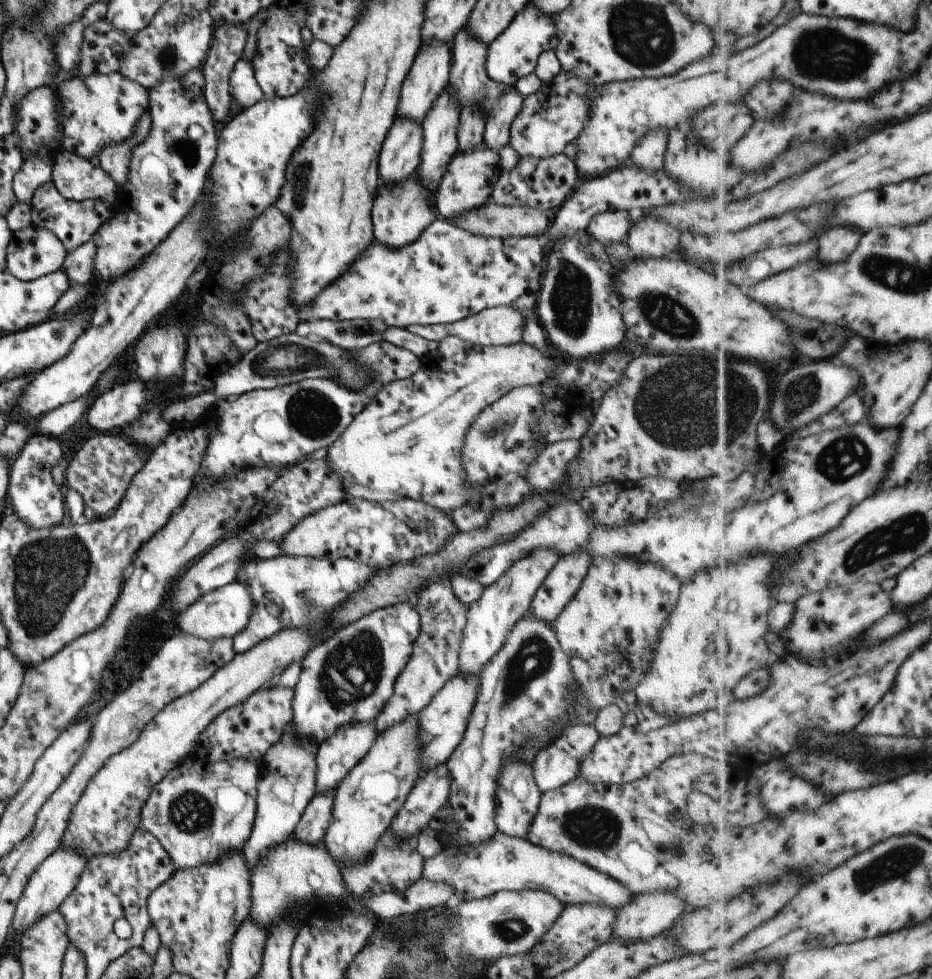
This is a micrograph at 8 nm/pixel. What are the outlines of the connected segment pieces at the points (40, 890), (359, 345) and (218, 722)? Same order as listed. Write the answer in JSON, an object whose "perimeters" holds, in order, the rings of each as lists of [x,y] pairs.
{"perimeters":[[[[64,846],[48,856],[28,879],[28,884],[26,884],[26,888],[24,888],[24,892],[16,905],[11,932],[22,934],[30,926],[34,926],[36,920],[40,920],[42,916],[57,910],[62,901],[66,900],[66,897],[70,896],[70,892],[76,888],[82,872],[86,868],[86,862],[88,862],[88,858],[82,856],[82,852],[76,852],[72,848],[64,848]]],[[[315,320],[300,321],[296,327],[296,334],[301,337],[316,334],[324,342],[340,348],[340,350],[351,351],[362,350],[370,344],[384,340],[388,324],[382,320]]],[[[271,685],[261,687],[248,696],[244,702],[221,712],[198,736],[197,743],[189,752],[191,761],[205,761],[216,765],[219,761],[231,761],[232,759],[246,758],[246,760],[259,761],[262,756],[282,738],[286,732],[286,726],[294,716],[292,699],[294,689]]]]}

